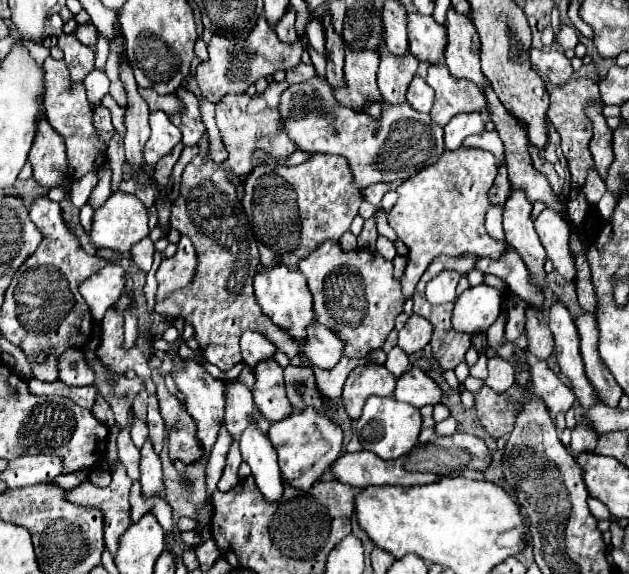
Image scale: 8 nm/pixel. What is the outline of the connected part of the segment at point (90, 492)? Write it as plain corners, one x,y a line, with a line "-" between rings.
115,423
109,431
109,443
107,443
107,463
111,467
111,475
113,475
113,481
109,487
101,489
101,487
95,487
93,483
87,483
87,481
81,481
77,487
73,489
67,489
65,491
65,499
71,501
71,503
77,503
79,507
91,507
91,509
99,509
103,511
103,537
105,537
105,547
115,555
117,549
119,549
119,537
123,535
123,531
131,525
131,519
129,519
129,489
131,489
131,479
127,477
125,473
125,467
123,463
119,461
117,457
117,433
119,433
119,425

